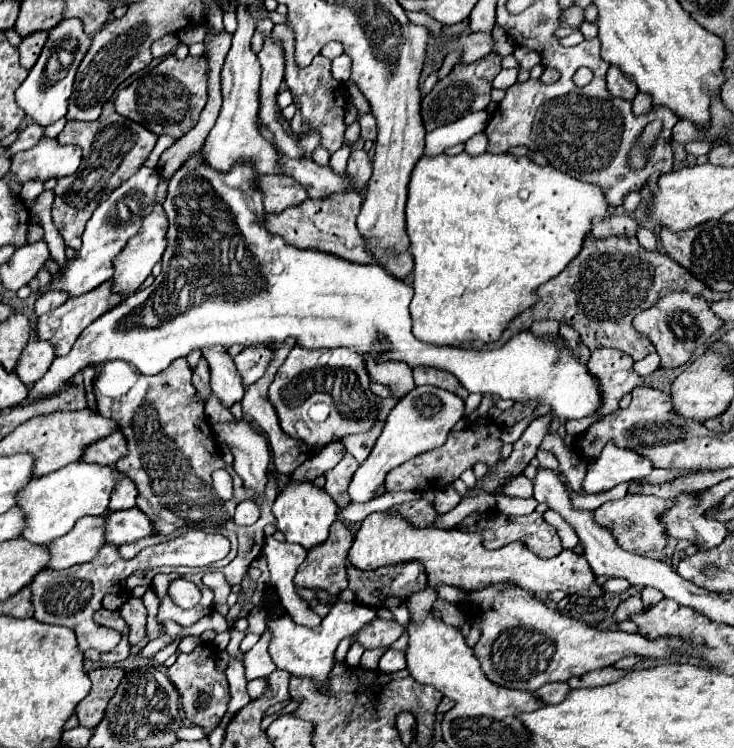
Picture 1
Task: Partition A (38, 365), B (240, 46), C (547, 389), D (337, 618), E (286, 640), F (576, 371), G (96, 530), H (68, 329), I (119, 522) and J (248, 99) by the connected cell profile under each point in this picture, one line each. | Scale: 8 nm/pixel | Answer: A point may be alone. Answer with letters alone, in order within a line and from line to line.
A
B J
C F
D E
G
H
I

